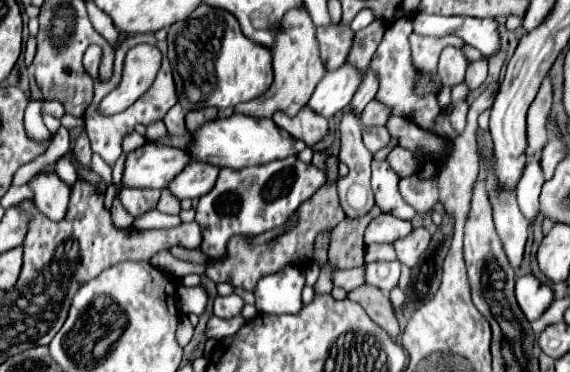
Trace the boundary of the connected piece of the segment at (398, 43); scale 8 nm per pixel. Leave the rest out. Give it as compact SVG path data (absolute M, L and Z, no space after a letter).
M411 16L395 20L391 26L387 26L385 36L375 52L375 58L371 58L371 70L375 76L379 76L379 92L375 94L375 100L381 102L391 110L391 116L401 116L411 120L415 126L419 126L425 132L435 134L435 120L441 114L441 106L437 102L437 94L431 92L427 96L419 96L415 92L415 82L417 82L417 70L411 60L411 48L409 48L409 34L413 32L411 28Z

